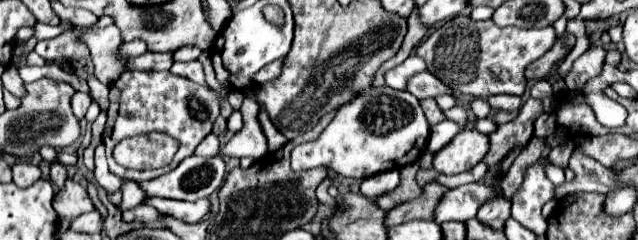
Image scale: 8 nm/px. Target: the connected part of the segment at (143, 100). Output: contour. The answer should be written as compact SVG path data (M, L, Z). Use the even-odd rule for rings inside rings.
M124 71L116 81L110 83L110 93L120 93L118 95L118 117L114 121L112 131L108 131L102 137L102 143L106 145L106 157L110 171L118 177L134 179L134 181L150 181L156 179L172 169L178 167L182 159L194 153L196 145L212 131L212 125L216 117L220 115L220 95L218 91L192 83L190 79L184 79L180 75L174 75L170 71ZM152 131L162 131L180 141L180 149L176 153L176 159L164 167L164 169L154 169L154 171L132 171L126 167L120 167L112 159L112 149L114 145L132 135L142 135L142 133L152 133Z

